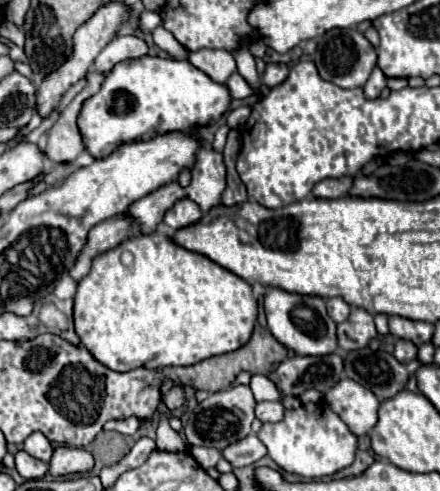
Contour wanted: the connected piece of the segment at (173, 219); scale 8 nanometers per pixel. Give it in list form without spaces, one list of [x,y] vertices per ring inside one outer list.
[[[180,199],[176,201],[164,215],[164,223],[170,225],[172,229],[180,229],[180,227],[186,227],[190,223],[196,223],[200,219],[202,211],[200,207],[192,201],[192,199]]]

